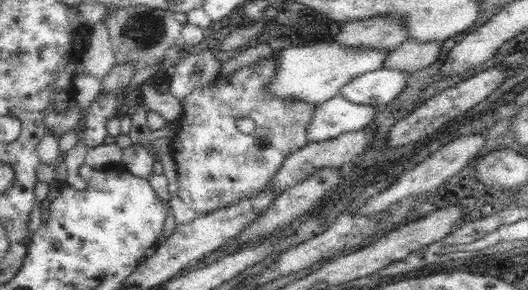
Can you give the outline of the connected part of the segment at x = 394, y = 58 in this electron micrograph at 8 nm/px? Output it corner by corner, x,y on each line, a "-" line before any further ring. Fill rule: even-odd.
407,39
388,51
381,66
386,69
393,69
404,73
412,73
416,70
429,66
439,58
439,49
442,43
422,42

